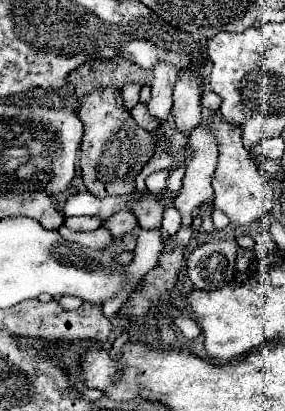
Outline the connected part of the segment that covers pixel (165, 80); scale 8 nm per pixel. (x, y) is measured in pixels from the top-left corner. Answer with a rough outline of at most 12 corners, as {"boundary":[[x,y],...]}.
{"boundary":[[153,69],[147,111],[161,123],[173,107],[177,73]]}

